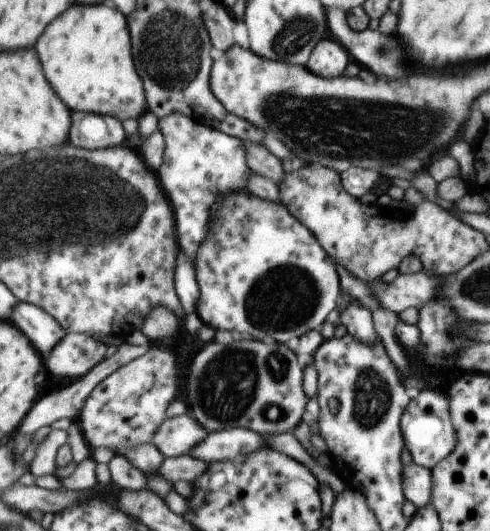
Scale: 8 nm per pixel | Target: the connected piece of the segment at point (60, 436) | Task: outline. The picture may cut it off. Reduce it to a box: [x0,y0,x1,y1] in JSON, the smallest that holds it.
[30,430,69,477]

